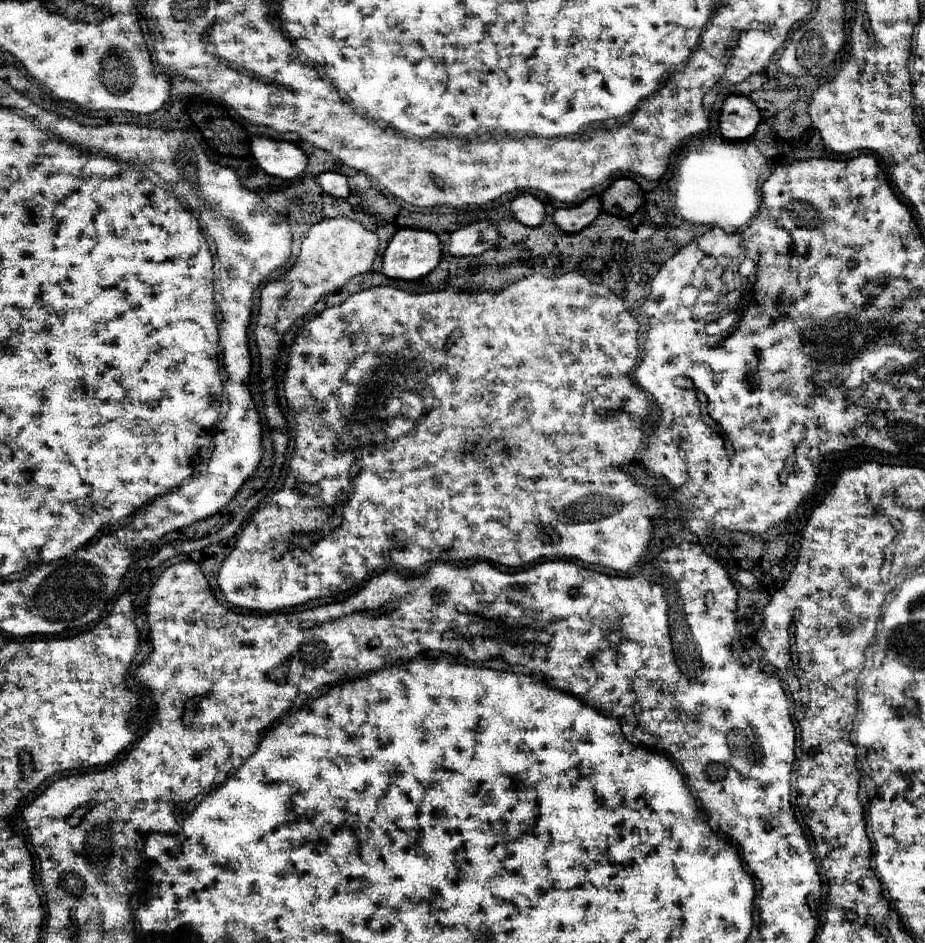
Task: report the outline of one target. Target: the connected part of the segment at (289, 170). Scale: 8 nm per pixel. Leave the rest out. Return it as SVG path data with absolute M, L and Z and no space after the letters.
M267 135L251 137L251 153L265 173L281 179L299 177L307 167L307 155L297 145Z

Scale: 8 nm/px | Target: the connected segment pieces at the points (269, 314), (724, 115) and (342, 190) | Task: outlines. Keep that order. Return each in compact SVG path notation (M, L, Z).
M347 217L337 219L325 219L317 225L313 225L301 245L297 263L287 271L283 279L277 279L273 283L267 283L261 291L261 305L257 315L257 327L255 327L255 341L261 353L261 379L263 379L263 393L275 395L277 393L277 381L275 381L275 357L281 351L283 335L291 329L291 325L305 317L315 303L327 295L335 293L347 283L353 275L367 273L377 257L377 235L373 231L367 231L361 223L351 221Z
M729 95L723 103L719 129L727 141L747 139L759 125L761 115L757 105L745 95Z
M327 171L327 173L321 173L317 175L317 181L319 185L323 187L325 193L333 195L333 197L347 197L351 191L349 191L349 185L347 185L347 179L345 175L341 173L333 173L333 171Z

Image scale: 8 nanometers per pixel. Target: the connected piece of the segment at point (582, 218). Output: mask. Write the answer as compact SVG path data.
M593 195L581 205L575 205L569 209L557 209L553 213L553 221L565 233L579 233L581 229L585 229L585 225L593 223L599 213L601 213L601 199Z

